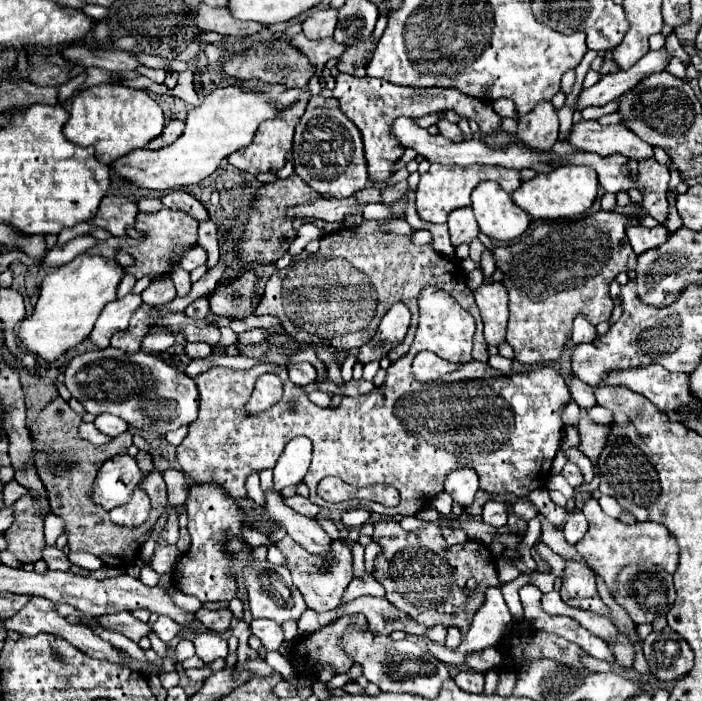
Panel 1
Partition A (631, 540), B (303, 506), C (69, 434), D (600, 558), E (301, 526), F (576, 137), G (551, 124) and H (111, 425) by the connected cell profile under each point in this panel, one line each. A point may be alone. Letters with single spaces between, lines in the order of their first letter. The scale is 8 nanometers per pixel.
A D
B
C
E
F
G
H

